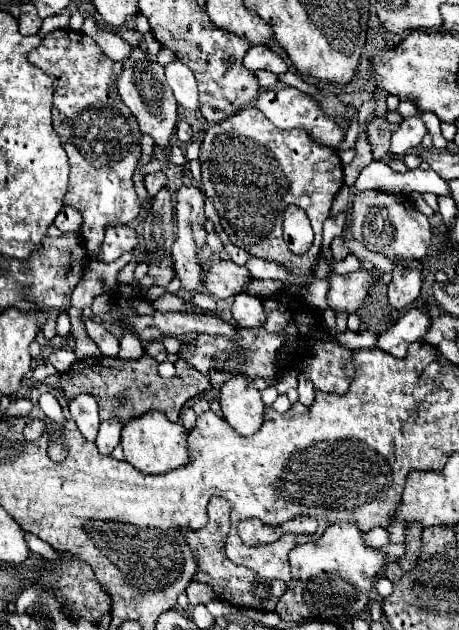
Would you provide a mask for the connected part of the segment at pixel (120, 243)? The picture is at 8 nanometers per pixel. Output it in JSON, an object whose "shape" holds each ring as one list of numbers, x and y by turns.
{"shape":[[110,226,106,230,106,238,100,246,100,252,98,256,90,258,88,260,100,260,100,262,112,262,116,258,120,258,124,252,128,250,134,250,138,244,136,244,136,230,134,226]]}

